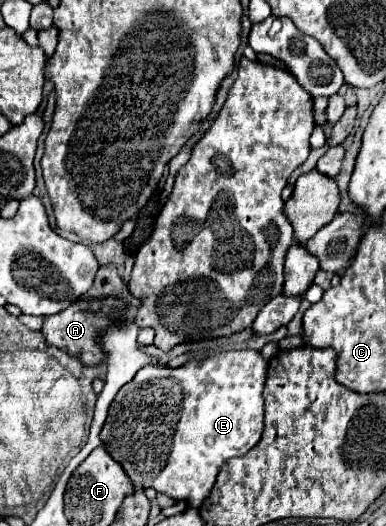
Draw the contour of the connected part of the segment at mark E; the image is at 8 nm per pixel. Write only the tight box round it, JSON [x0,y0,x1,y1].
[101,351,267,507]

